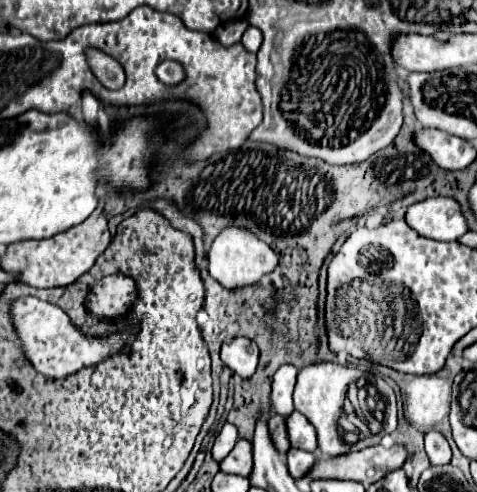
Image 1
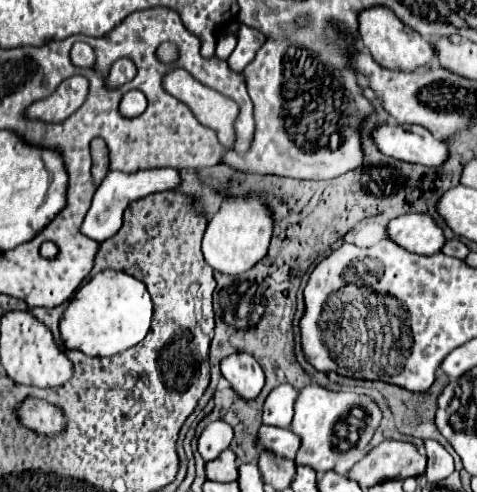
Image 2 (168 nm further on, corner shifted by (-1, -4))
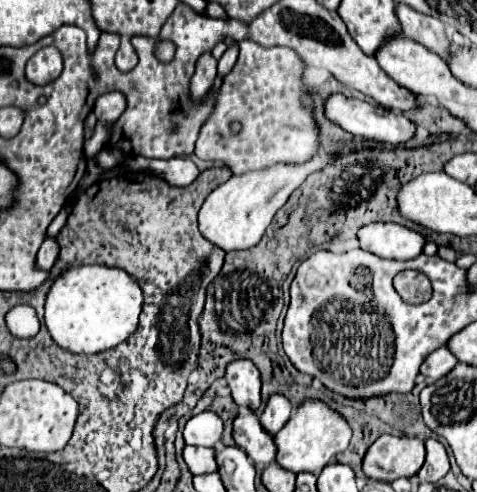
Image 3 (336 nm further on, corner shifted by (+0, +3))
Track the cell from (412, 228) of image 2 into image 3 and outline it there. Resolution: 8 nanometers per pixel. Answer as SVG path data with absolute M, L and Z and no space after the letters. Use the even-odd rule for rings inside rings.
M373 222L357 232L363 250L385 260L411 260L421 254L425 238L393 222Z

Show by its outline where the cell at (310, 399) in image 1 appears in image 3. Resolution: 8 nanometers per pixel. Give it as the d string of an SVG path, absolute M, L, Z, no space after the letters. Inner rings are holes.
M305 400L297 410L295 416L275 434L277 440L277 456L275 462L293 472L321 472L339 452L343 452L351 440L351 428L343 416L333 412L319 400Z

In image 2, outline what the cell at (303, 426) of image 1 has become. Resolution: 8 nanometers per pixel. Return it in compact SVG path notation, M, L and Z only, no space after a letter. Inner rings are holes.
M264 425L258 431L258 443L260 443L260 449L268 449L286 459L294 459L294 455L298 453L298 447L302 445L302 439L298 439L298 435L294 435L292 429Z

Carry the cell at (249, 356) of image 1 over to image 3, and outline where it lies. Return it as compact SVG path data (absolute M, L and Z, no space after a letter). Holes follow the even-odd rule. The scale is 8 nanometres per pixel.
M235 360L229 364L225 380L229 384L233 402L237 406L247 406L249 410L257 410L261 404L261 378L259 370L249 360Z

